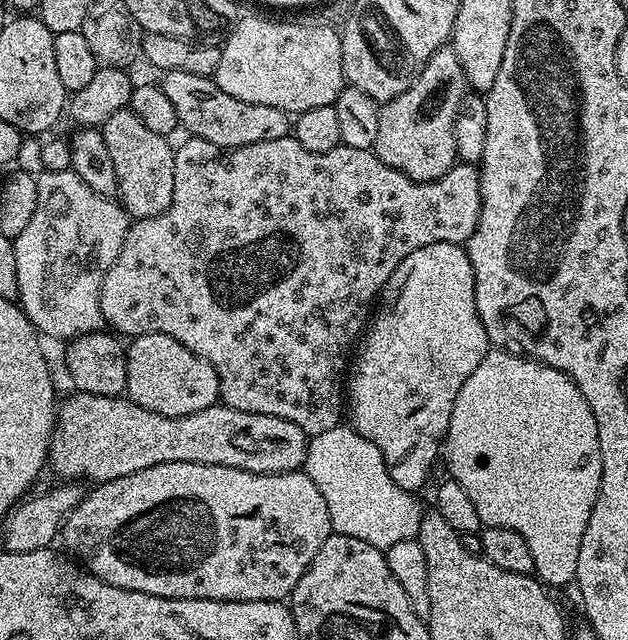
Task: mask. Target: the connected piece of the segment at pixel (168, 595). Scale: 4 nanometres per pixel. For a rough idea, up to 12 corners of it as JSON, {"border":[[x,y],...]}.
{"border":[[165,463],[60,543],[108,585],[282,601],[332,533],[305,470]]}

